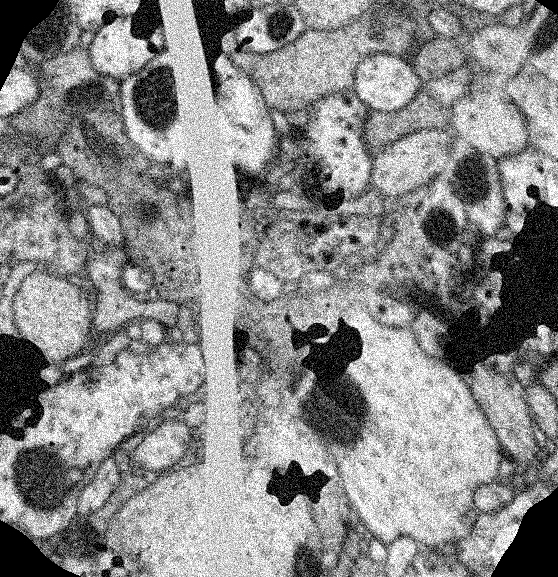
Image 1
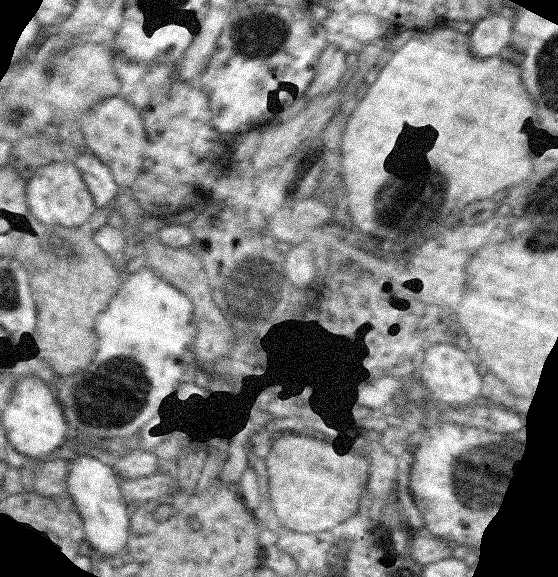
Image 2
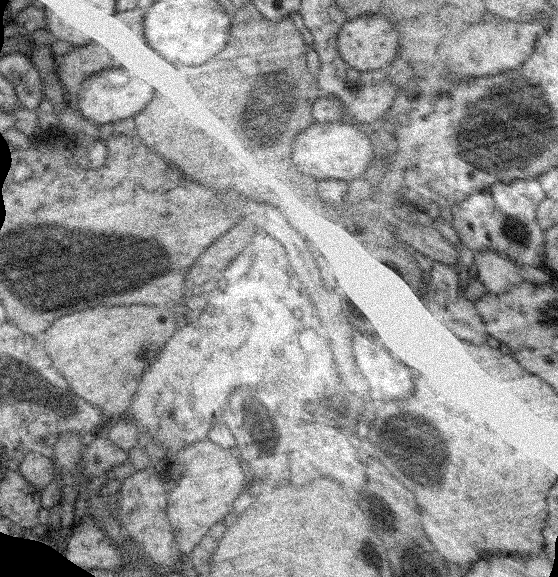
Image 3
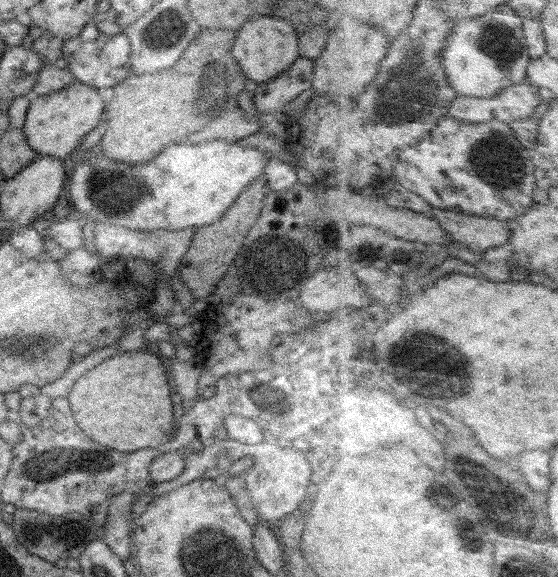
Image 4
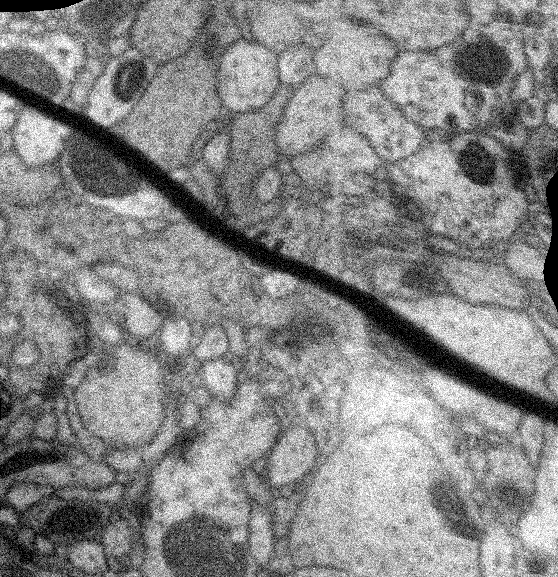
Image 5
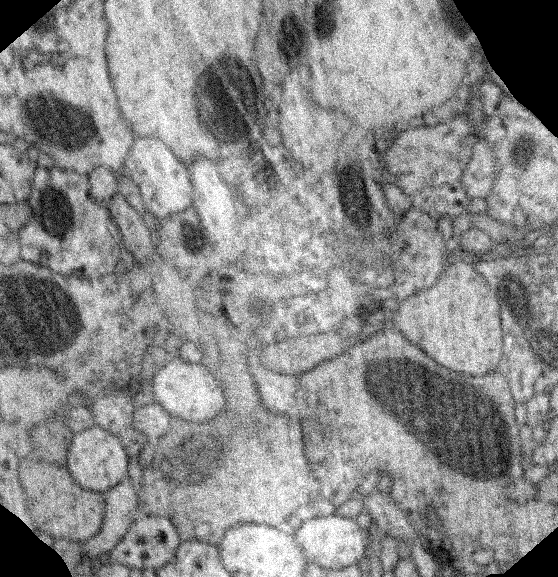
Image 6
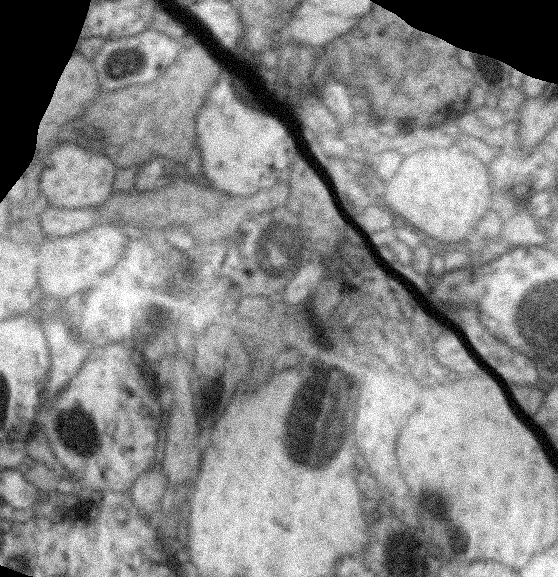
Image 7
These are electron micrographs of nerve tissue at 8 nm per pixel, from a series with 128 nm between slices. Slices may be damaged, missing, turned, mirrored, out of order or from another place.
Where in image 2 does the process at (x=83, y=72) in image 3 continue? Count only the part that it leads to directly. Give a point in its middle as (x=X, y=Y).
(x=50, y=475)

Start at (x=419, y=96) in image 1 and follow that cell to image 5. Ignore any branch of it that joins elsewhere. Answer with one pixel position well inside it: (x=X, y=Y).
(x=254, y=148)

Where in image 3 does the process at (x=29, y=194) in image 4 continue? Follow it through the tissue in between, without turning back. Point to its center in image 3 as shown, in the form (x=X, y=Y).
(x=113, y=94)

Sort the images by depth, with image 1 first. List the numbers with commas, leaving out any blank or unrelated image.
1, 5, 7, 2, 4, 6, 3

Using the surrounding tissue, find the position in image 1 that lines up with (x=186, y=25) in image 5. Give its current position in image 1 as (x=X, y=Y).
(x=362, y=10)

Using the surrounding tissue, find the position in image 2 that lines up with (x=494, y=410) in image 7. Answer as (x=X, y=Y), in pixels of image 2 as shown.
(x=515, y=351)

